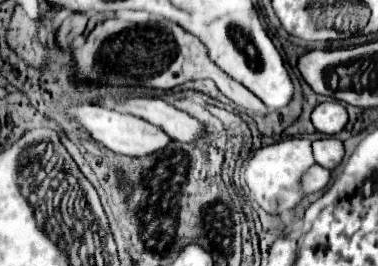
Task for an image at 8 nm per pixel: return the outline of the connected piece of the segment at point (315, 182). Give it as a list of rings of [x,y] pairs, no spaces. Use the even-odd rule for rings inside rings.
[[[314,164],[314,166],[306,172],[306,176],[302,178],[304,192],[306,192],[306,194],[312,194],[312,192],[322,190],[322,188],[330,182],[330,176],[332,176],[332,172],[330,172],[328,168],[324,168],[324,166],[320,166],[320,164]]]

